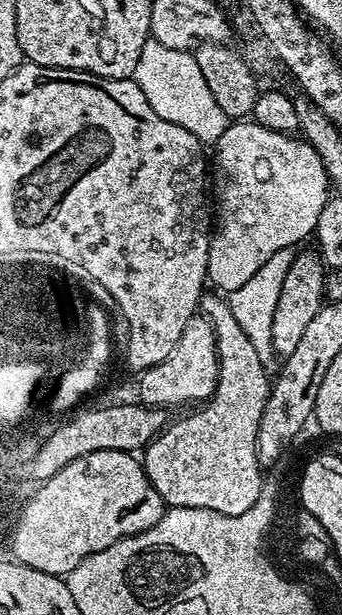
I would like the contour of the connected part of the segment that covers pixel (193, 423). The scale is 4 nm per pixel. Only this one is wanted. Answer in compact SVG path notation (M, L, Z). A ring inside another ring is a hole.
M203 296L201 312L212 323L218 336L218 382L214 394L195 413L182 417L178 422L167 424L166 428L146 446L144 468L152 487L162 496L170 507L200 507L208 511L220 511L220 515L244 515L256 499L260 499L264 488L262 482L263 466L258 464L256 455L256 435L260 431L260 419L264 415L266 400L270 394L271 378L266 378L268 367L260 363L252 339L244 335L236 315L232 315L229 300Z

